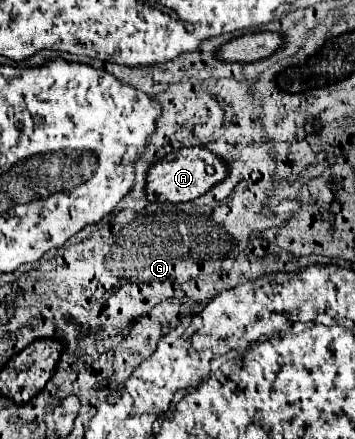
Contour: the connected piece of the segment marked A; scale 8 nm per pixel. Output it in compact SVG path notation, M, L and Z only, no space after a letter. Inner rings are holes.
M193 146L193 148L181 148L171 154L167 154L161 162L151 166L149 178L147 178L147 198L149 202L189 202L199 198L201 194L207 194L215 184L223 182L229 174L229 166L225 160L221 160L217 154L213 154L205 146ZM205 160L215 160L215 174L209 176L205 172Z

